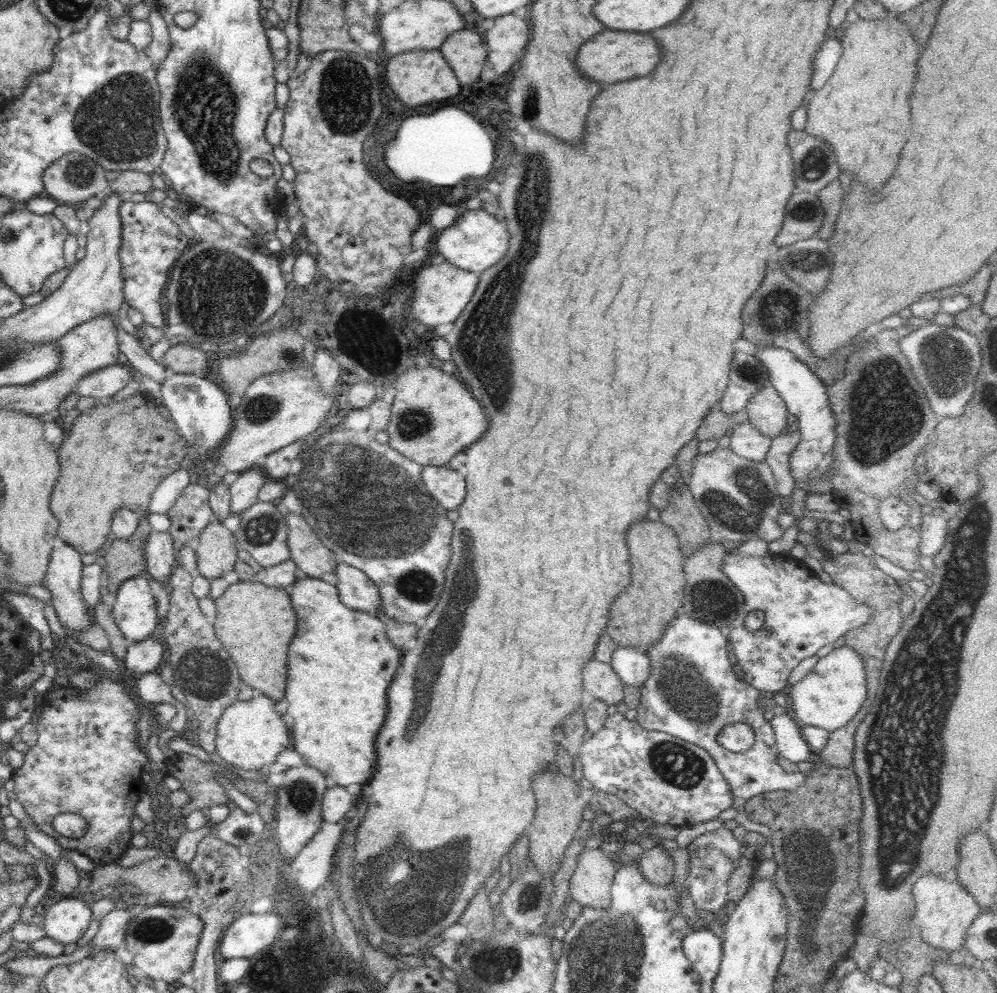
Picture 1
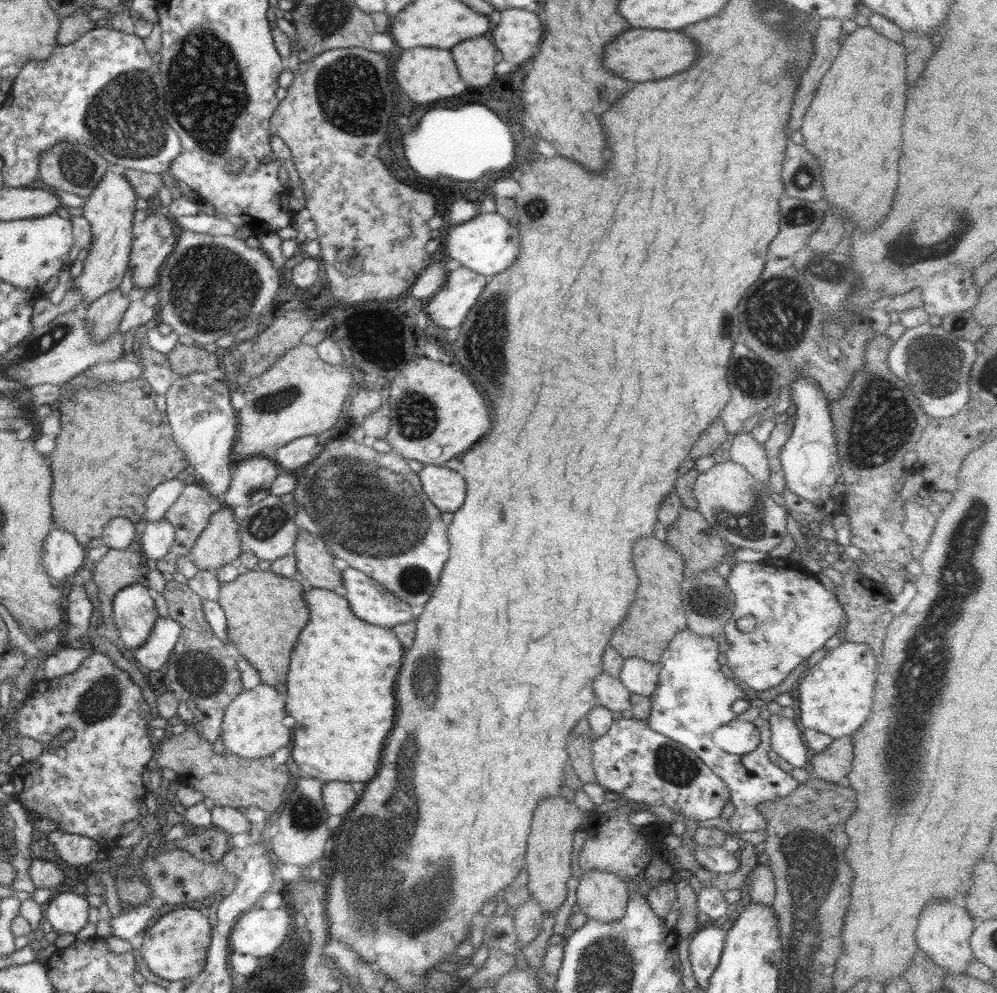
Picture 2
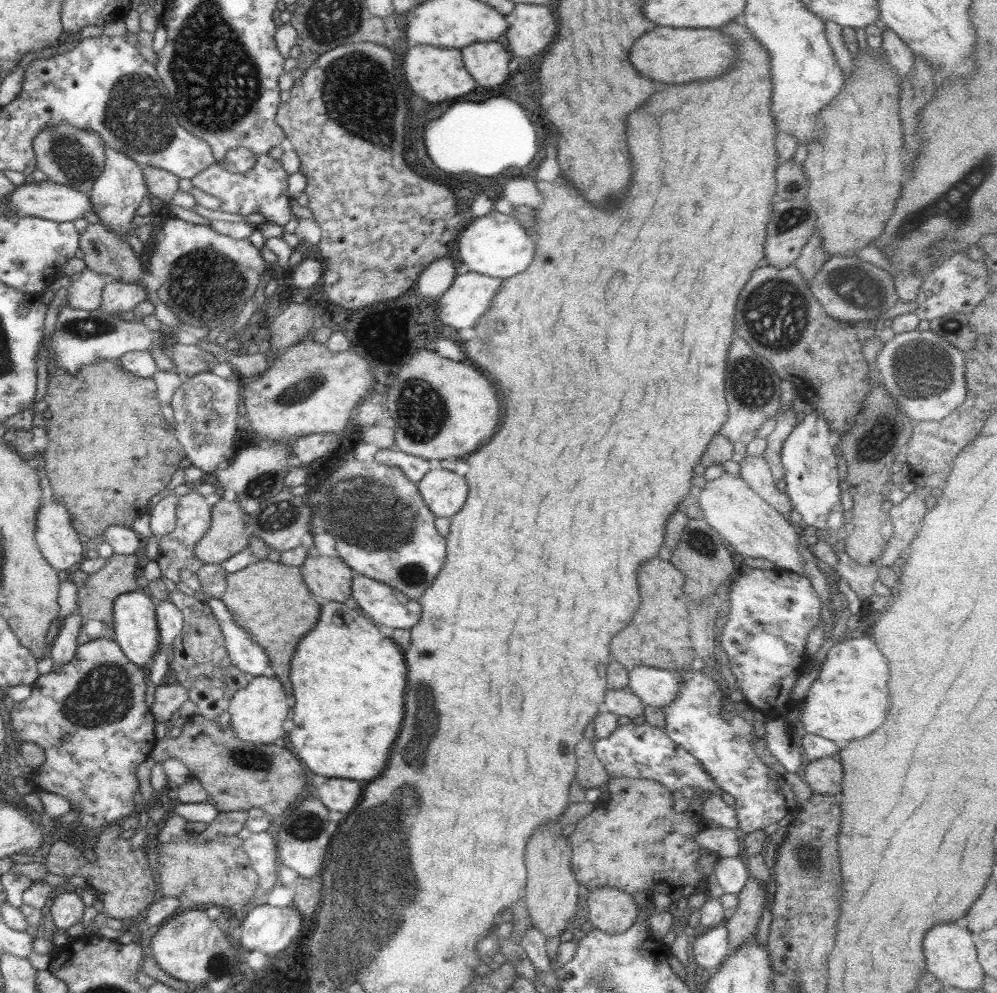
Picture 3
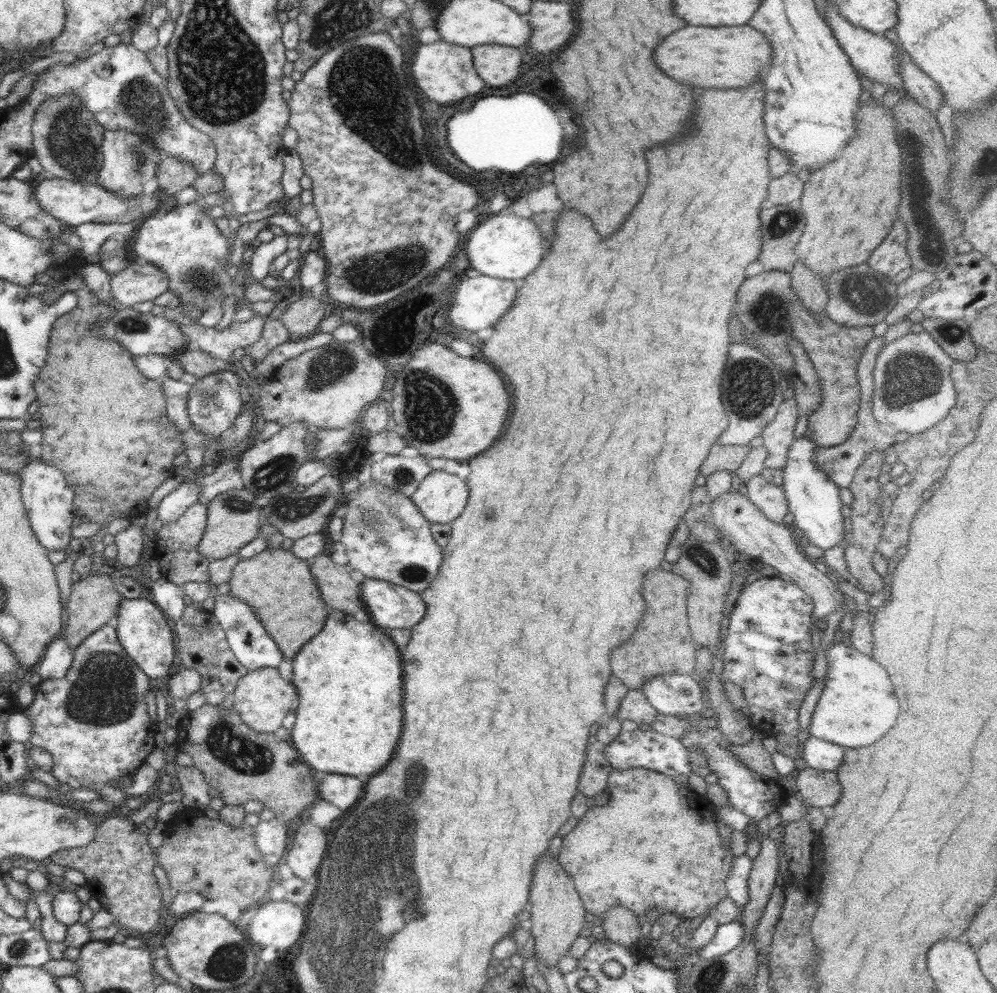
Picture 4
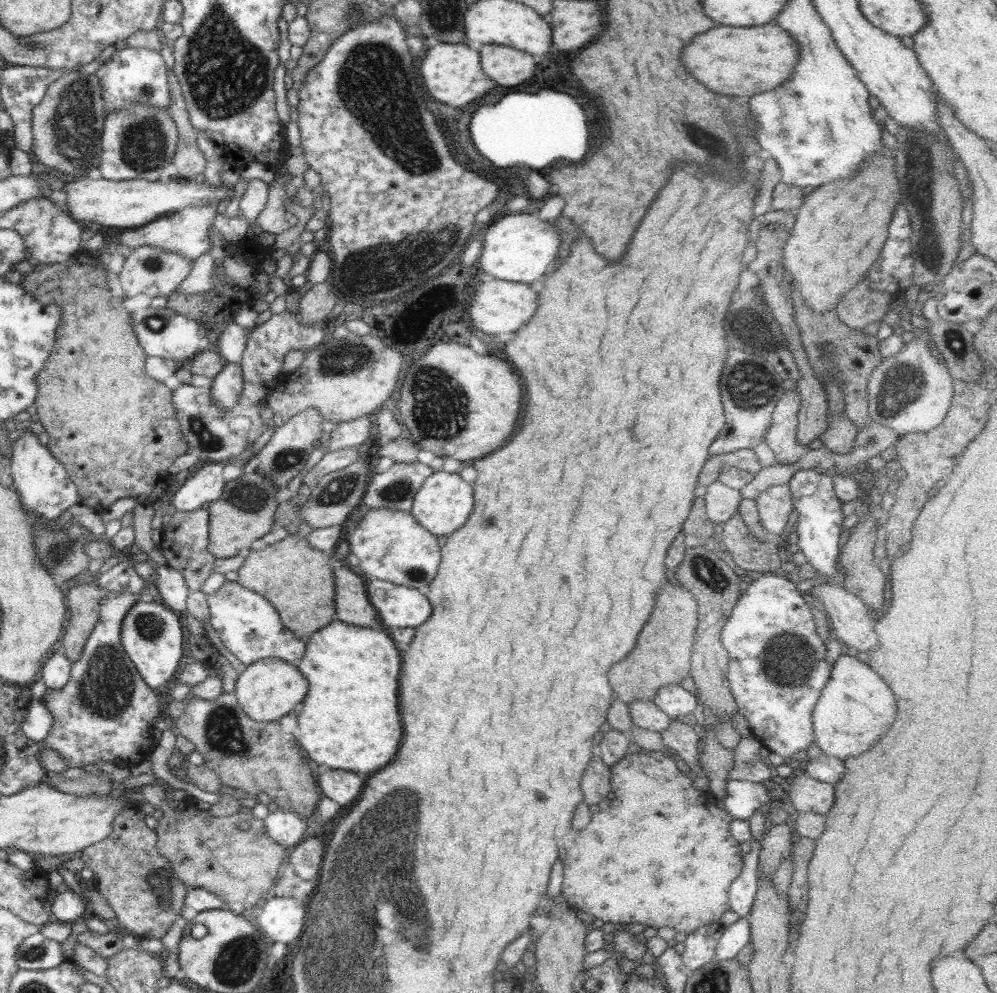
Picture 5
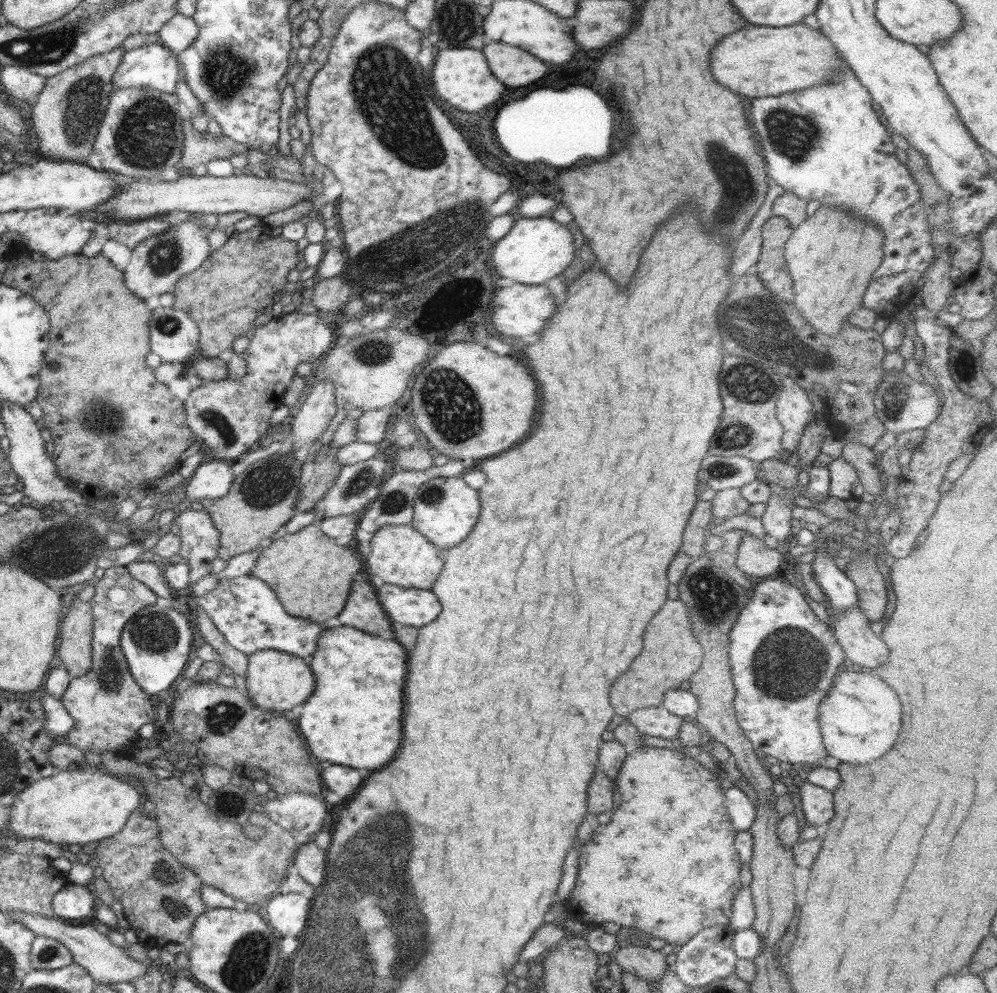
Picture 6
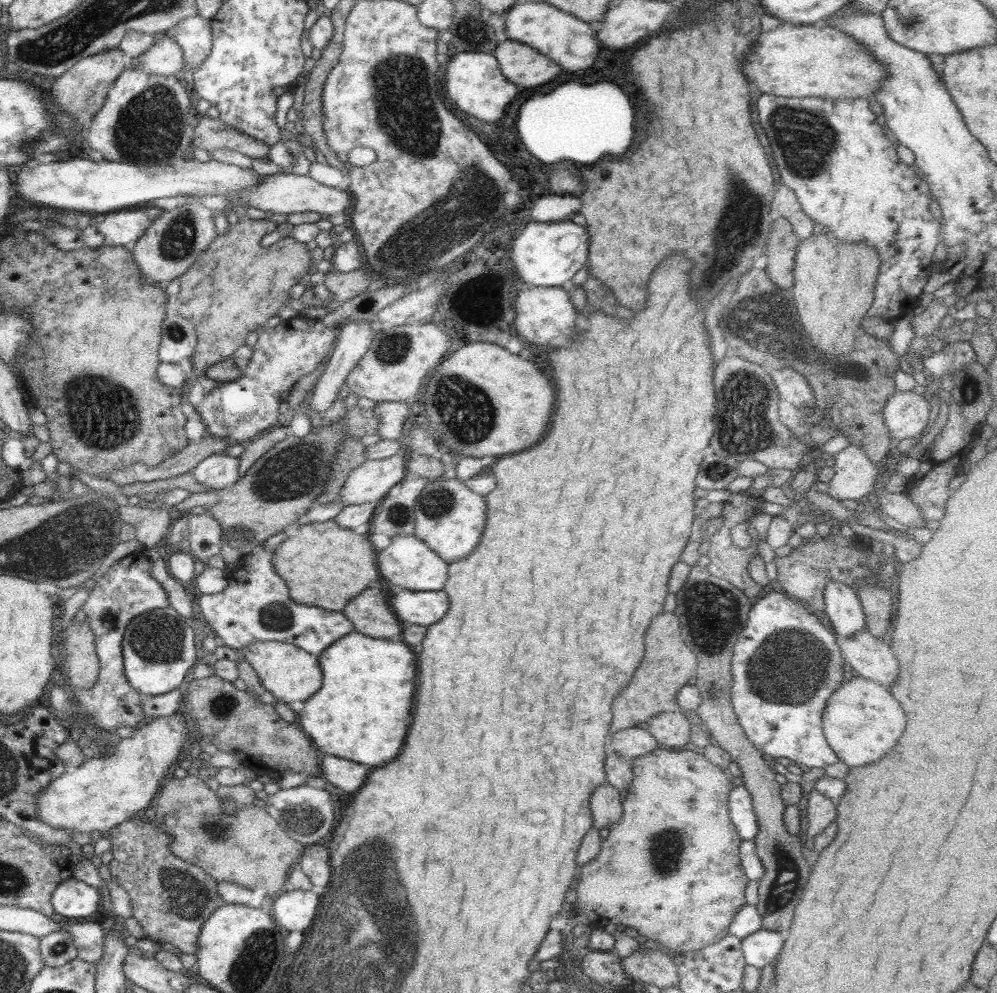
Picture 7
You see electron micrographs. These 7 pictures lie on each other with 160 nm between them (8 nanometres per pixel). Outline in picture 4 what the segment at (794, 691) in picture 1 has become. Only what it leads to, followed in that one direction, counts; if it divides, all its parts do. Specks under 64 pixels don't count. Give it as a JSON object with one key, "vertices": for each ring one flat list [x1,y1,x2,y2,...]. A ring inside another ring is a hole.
{"vertices":[[839,640,826,651,825,658,829,664,828,682,812,713,809,733,843,749,870,746,894,726,900,712,886,670,874,658]]}

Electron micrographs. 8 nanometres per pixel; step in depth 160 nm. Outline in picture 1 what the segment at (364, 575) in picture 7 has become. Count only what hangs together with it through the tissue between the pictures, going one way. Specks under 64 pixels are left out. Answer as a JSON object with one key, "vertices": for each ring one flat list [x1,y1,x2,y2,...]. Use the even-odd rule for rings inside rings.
{"vertices":[[242,580,230,585,214,602,217,606,213,623,215,635,236,663,243,684,272,700,284,699,288,660,286,650,298,626,289,589]]}

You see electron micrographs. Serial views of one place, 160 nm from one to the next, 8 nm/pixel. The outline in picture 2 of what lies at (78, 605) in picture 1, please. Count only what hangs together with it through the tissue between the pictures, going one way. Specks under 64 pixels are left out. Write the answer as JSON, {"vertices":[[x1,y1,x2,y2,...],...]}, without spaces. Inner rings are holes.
{"vertices":[[53,525,48,538,44,541,44,568,54,580,66,582,84,565,87,550,73,534]]}

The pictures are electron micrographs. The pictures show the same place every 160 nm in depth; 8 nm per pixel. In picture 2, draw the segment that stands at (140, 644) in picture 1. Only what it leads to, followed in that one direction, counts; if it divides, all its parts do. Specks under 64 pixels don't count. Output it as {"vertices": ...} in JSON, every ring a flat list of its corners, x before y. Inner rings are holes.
{"vertices":[[158,618,148,638,129,655,144,670,158,670,168,662,181,638,182,627,168,618]]}

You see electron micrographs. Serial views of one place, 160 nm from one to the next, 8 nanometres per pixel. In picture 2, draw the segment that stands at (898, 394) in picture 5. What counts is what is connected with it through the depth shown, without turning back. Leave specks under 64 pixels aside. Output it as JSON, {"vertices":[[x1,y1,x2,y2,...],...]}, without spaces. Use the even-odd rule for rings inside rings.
{"vertices":[[930,322,921,324,920,326,906,329,906,332,898,338,891,346,888,352,888,370,910,386,910,390,916,394,916,398,920,400,924,412,932,418,948,418,958,414,970,400,970,388,968,388,968,380,970,380,971,369,976,361,976,346,972,342,966,342,962,338,944,331,941,325,931,325]]}

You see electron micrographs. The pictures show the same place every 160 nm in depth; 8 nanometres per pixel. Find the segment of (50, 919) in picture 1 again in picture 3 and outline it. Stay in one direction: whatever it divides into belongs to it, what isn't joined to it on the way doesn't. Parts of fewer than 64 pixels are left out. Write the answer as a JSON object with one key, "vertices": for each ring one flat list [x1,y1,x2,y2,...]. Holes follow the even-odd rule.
{"vertices":[[78,891,57,893,53,899,50,916,58,931,65,931,81,921,85,906]]}

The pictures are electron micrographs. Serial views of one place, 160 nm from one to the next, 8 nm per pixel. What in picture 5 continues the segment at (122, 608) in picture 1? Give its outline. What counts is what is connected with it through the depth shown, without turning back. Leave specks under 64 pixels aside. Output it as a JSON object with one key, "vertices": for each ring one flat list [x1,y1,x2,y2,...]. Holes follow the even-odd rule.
{"vertices":[[136,601,122,620,121,645,144,682,157,691,166,687,166,683,174,676,178,665,187,659,182,623,181,614,155,601]]}

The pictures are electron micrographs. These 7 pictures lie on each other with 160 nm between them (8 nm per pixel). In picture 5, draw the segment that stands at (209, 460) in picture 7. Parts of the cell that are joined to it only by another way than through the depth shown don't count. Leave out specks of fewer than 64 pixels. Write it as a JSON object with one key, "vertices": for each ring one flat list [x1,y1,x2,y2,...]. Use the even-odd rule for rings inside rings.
{"vertices":[[203,461,197,471,192,472,185,484,170,499,171,509,190,512,202,508,202,504,218,500,226,482,223,478,225,462]]}

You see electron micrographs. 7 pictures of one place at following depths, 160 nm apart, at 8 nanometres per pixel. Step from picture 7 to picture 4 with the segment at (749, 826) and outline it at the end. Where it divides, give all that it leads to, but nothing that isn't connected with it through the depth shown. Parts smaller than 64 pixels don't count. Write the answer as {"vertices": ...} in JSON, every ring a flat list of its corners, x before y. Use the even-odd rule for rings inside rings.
{"vertices":[[693,725,683,734,679,741,682,746,689,750,693,746,697,746,707,754,706,758,708,758,710,772,715,772,718,777,717,783,728,794,729,806,749,816,753,822,762,821,770,813,779,811,780,807,790,797,790,794,778,784,777,780,758,774,740,759,737,759,729,751,729,740,717,727,699,729]]}

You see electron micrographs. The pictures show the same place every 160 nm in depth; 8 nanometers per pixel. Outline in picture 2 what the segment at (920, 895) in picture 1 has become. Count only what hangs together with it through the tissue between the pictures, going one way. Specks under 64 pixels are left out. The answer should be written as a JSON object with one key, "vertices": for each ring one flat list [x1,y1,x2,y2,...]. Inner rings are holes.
{"vertices":[[956,901,956,904,932,902,932,904,924,906,924,910,920,914,920,926,916,932,918,946,920,946,920,950,924,950,928,954,931,962,947,968,950,975,966,975,967,965,975,960,969,942,975,924,976,921,960,901]]}

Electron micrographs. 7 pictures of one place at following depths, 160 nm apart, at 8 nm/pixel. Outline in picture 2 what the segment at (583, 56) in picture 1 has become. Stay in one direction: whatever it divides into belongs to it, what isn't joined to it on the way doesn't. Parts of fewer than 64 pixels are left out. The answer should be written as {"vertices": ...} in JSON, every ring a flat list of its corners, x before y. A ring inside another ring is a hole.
{"vertices":[[626,30,604,48,604,66,632,82,658,80,688,68,696,60,696,46,680,30]]}

